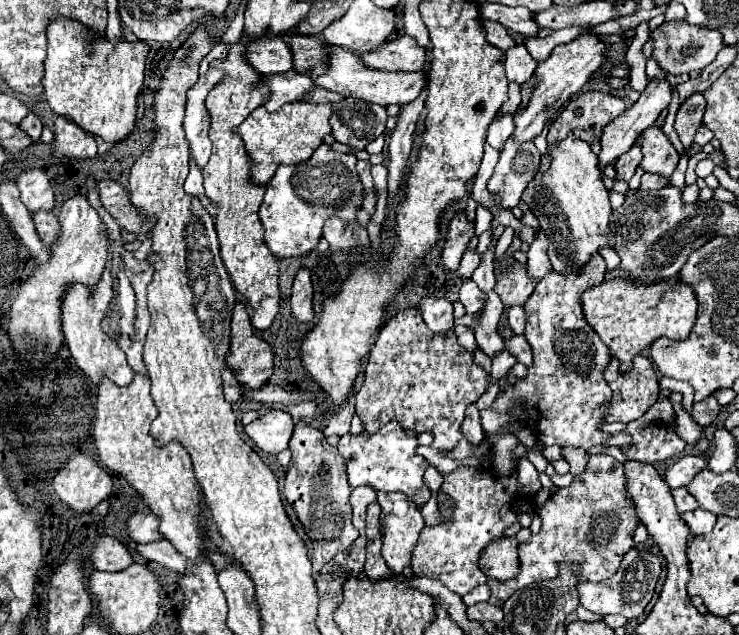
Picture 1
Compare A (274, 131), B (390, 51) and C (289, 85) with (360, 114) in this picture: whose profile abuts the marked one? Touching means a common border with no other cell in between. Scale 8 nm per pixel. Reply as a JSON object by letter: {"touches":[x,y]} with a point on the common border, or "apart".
{"A":{"touches":[329,118]},"B":"apart","C":"apart"}

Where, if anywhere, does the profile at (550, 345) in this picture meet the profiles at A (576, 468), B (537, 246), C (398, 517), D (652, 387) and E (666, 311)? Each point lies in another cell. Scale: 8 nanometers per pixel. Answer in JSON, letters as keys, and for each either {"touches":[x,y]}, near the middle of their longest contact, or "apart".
{"A":{"touches":[574,447]},"B":{"touches":[546,275]},"C":"apart","D":{"touches":[609,387]},"E":{"touches":[589,322]}}

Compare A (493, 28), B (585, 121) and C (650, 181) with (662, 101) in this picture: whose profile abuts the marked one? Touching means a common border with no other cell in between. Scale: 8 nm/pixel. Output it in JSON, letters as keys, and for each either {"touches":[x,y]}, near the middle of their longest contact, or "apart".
{"A":"apart","B":{"touches":[612,121]},"C":"apart"}

